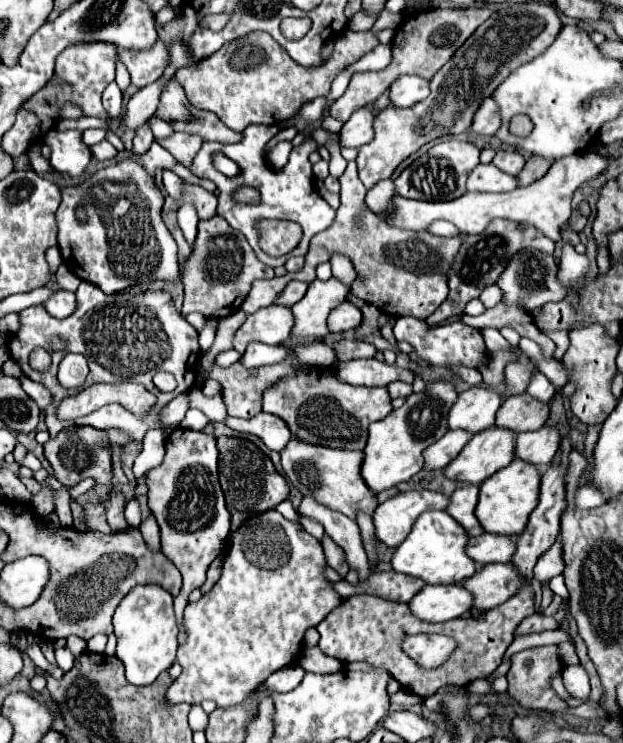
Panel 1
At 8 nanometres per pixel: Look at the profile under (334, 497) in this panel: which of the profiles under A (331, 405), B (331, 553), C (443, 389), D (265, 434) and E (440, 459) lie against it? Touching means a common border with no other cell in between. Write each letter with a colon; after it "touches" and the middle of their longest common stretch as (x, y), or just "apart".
A: touches (326, 445)
B: apart
C: touches (363, 476)
D: touches (286, 445)
E: apart

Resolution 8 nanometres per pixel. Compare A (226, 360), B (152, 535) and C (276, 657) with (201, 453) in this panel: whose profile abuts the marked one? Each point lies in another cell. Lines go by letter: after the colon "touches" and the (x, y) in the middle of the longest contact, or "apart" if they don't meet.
A: apart
B: touches (158, 530)
C: touches (182, 624)

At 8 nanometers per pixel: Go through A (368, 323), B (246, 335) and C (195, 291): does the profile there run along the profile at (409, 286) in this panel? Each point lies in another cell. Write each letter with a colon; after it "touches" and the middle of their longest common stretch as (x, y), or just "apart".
A: touches (366, 301)
B: touches (261, 307)
C: touches (250, 289)

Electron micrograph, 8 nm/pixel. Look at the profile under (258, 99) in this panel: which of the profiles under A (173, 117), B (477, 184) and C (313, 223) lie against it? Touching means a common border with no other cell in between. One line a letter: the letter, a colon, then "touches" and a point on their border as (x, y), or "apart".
A: touches (205, 109)
B: apart
C: touches (259, 123)

